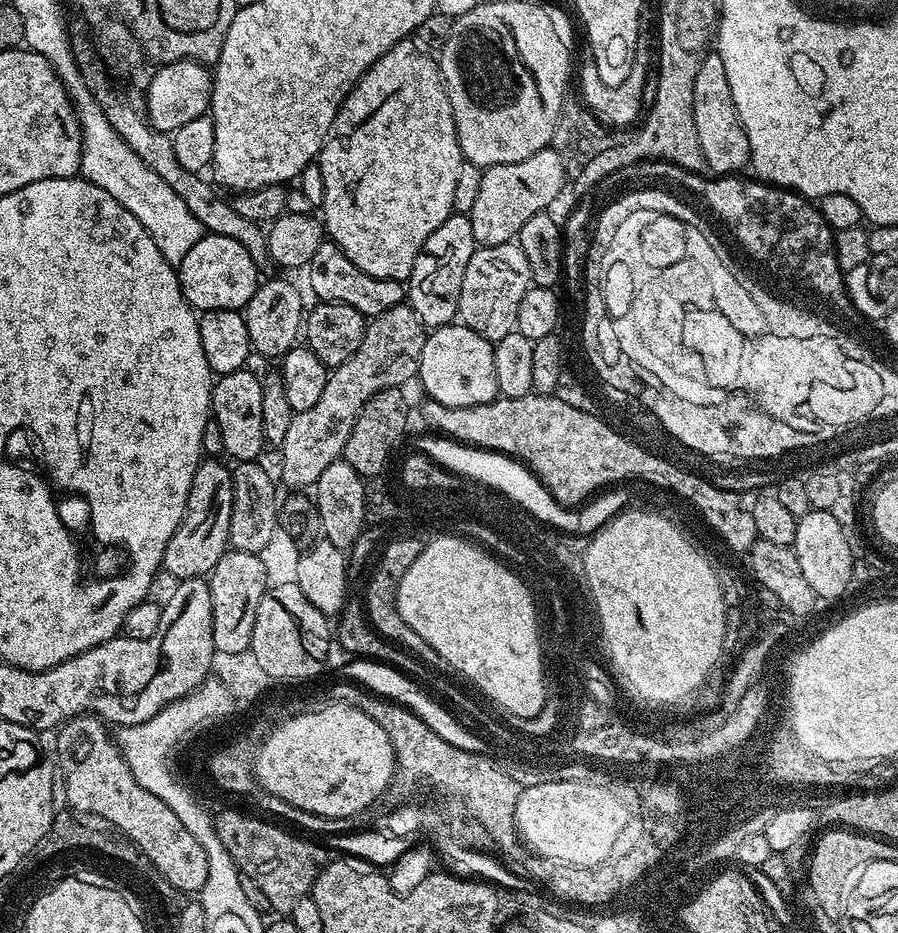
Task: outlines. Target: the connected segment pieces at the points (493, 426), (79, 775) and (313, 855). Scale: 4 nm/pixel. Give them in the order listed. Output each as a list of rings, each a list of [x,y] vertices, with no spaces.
[[[555,394],[497,398],[478,406],[461,408],[442,406],[442,402],[430,399],[425,399],[423,403],[420,412],[433,433],[459,440],[462,444],[471,444],[474,448],[486,448],[489,452],[511,456],[540,479],[544,489],[565,506],[583,505],[589,497],[603,489],[604,481],[639,474],[645,474],[649,480],[668,480],[668,485],[675,485],[676,488],[682,486],[687,493],[697,493],[696,500],[702,501],[704,506],[699,515],[704,520],[716,516],[716,512],[712,512],[716,504],[720,504],[720,508],[728,508],[728,500],[732,500],[732,496],[720,496],[720,488],[696,484],[696,480],[680,476],[680,470],[672,472],[671,459],[666,464],[660,464],[660,458],[652,460],[652,456],[625,444],[603,424],[596,423],[592,417],[574,409]]]
[[[95,714],[75,716],[60,725],[55,733],[55,736],[57,735],[55,759],[58,761],[59,779],[60,776],[64,779],[63,799],[66,804],[75,804],[75,807],[80,810],[97,811],[100,812],[99,817],[116,821],[121,837],[140,847],[142,854],[150,858],[150,862],[154,864],[162,878],[170,882],[170,885],[176,887],[178,891],[199,894],[202,886],[206,886],[208,873],[206,850],[200,845],[198,838],[194,838],[194,834],[190,834],[190,830],[182,826],[178,814],[174,814],[174,810],[170,810],[166,802],[154,798],[154,794],[150,794],[142,786],[138,786],[138,782],[134,782],[134,774],[130,774],[124,756],[116,747],[113,733],[111,731],[108,733],[108,731],[110,731],[109,725]]]
[[[228,808],[225,812],[216,812],[216,837],[226,846],[230,858],[234,858],[236,867],[243,875],[250,877],[266,894],[268,907],[276,914],[290,914],[294,902],[309,895],[312,883],[318,878],[321,868],[329,863],[330,852],[327,847],[319,848],[284,828],[271,819],[259,820],[256,816],[247,816],[244,812],[235,812]]]

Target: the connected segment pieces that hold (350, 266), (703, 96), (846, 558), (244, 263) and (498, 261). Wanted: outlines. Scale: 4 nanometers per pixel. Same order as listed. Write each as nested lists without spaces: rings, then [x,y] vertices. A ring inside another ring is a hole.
[[[331,242],[318,246],[318,251],[314,254],[314,258],[310,258],[306,271],[310,276],[317,301],[345,304],[360,311],[365,318],[380,316],[386,310],[405,303],[406,300],[406,288],[401,281],[374,278],[358,270],[358,266],[354,266],[354,262],[346,258],[344,251]]]
[[[715,50],[705,56],[694,86],[694,126],[698,126],[698,143],[702,145],[702,158],[706,158],[709,173],[731,176],[749,167],[750,142],[737,121],[734,98],[726,82],[726,66],[722,66],[720,53]]]
[[[810,511],[796,522],[796,557],[802,565],[802,575],[810,582],[810,590],[816,592],[821,601],[836,600],[848,584],[853,583],[852,547],[846,528],[838,522],[832,511]]]
[[[206,234],[194,242],[190,254],[186,254],[178,266],[178,275],[188,305],[201,313],[227,308],[242,310],[258,287],[258,270],[254,266],[254,258],[250,258],[242,242],[234,242],[234,238],[225,236]]]
[[[519,243],[477,247],[470,262],[466,262],[462,294],[458,294],[456,314],[459,323],[493,342],[506,338],[506,334],[516,331],[518,305],[522,303],[522,298],[526,298],[526,290],[531,287],[530,262],[526,262],[526,254],[522,254]]]

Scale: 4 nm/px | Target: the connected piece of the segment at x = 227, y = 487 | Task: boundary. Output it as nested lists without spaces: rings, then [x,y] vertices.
[[[216,458],[201,459],[190,486],[188,511],[184,513],[178,530],[174,530],[168,543],[167,559],[162,568],[165,573],[168,571],[170,575],[176,576],[177,581],[207,577],[229,547],[232,468],[218,461]]]

